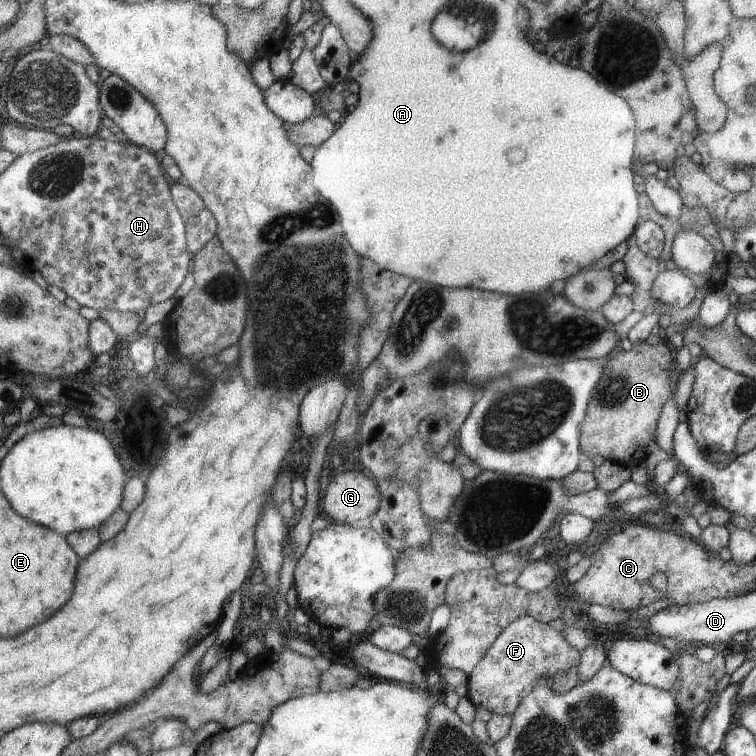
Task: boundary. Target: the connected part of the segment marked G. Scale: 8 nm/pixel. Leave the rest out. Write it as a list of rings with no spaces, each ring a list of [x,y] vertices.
[[[343,471],[329,479],[321,510],[329,520],[346,525],[366,523],[381,502],[381,493],[361,471]]]

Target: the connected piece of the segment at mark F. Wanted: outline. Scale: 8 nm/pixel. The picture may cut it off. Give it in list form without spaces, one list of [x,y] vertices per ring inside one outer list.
[[[522,616],[498,635],[486,654],[475,664],[474,670],[468,674],[466,697],[474,707],[485,708],[493,715],[511,717],[541,677],[551,679],[558,671],[577,667],[580,662],[581,652],[565,641],[563,633],[533,617]]]

